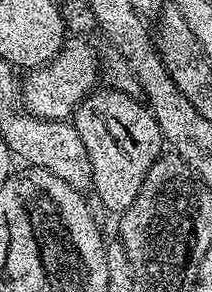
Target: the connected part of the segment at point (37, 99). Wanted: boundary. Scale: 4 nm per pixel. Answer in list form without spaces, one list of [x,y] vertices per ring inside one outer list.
[[[67,40],[47,65],[29,70],[20,85],[20,96],[27,113],[49,121],[73,118],[75,109],[95,92],[98,81],[98,57],[86,41]]]

